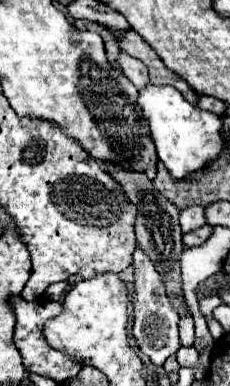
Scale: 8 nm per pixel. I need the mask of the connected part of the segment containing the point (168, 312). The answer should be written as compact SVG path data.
M137 246L135 252L133 252L133 268L135 268L133 336L137 338L137 346L141 348L141 352L147 354L153 364L163 366L167 356L175 354L179 350L179 346L181 346L179 330L177 330L179 314L173 310L173 306L171 306L171 302L167 298L165 284L161 282L161 274L157 274L157 268L153 266L153 262L149 262L149 256L141 250L141 246Z

